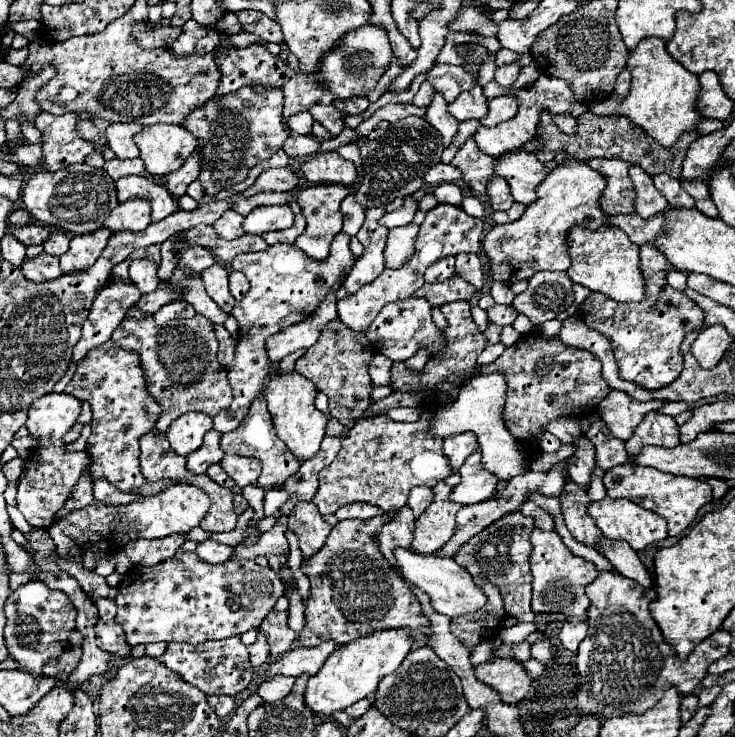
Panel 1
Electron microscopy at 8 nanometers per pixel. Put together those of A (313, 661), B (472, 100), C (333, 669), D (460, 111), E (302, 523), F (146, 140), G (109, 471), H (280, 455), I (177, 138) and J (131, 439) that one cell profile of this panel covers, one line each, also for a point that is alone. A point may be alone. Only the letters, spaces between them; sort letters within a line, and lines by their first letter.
A
B D
C
E
F I
G J
H

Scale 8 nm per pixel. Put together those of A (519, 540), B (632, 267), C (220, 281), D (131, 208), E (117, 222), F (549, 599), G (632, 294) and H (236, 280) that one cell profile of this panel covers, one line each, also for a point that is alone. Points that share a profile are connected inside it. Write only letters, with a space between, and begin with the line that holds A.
A
B G
C
D E
F
H

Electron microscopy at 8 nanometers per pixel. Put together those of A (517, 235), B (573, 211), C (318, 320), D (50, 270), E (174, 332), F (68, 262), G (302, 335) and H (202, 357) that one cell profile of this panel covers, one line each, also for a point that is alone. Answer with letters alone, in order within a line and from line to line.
A B
C G
D
E H
F

